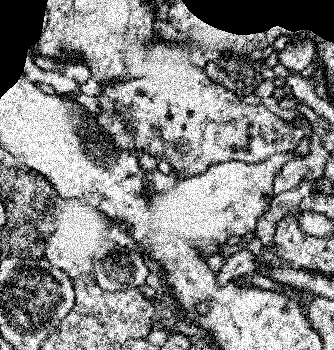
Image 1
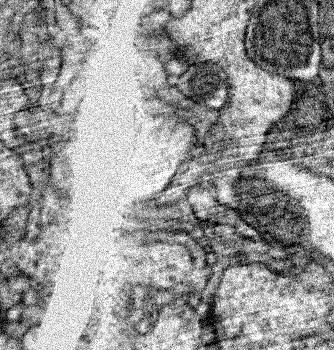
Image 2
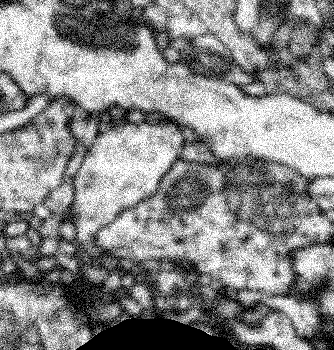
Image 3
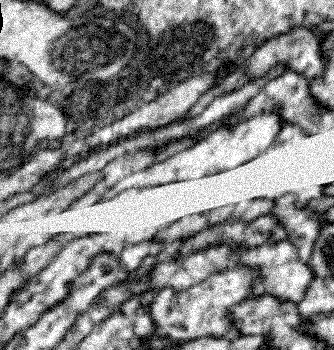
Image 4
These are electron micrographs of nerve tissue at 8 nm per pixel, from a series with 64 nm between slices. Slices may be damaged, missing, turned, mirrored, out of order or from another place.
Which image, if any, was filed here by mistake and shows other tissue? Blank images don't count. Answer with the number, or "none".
4

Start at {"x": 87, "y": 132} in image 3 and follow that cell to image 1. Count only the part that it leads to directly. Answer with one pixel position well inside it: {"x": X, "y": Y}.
{"x": 241, "y": 262}

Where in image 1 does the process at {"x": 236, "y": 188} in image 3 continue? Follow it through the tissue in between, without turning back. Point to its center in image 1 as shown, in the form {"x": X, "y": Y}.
{"x": 175, "y": 113}

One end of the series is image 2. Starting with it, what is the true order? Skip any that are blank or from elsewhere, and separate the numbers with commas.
2, 1, 3

